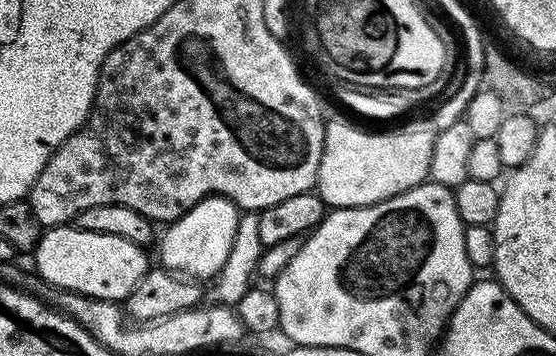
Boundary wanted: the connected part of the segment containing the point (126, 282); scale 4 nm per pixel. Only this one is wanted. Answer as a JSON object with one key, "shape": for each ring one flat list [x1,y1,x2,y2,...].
{"shape":[[73,224,56,225,47,228,38,241,32,254,38,273,50,285,58,289,67,289,70,293,83,293,83,298,95,301,112,301,122,303,130,296,130,292,144,279,148,268,147,250,128,239,120,239,120,235,108,235,96,231,84,231]]}

